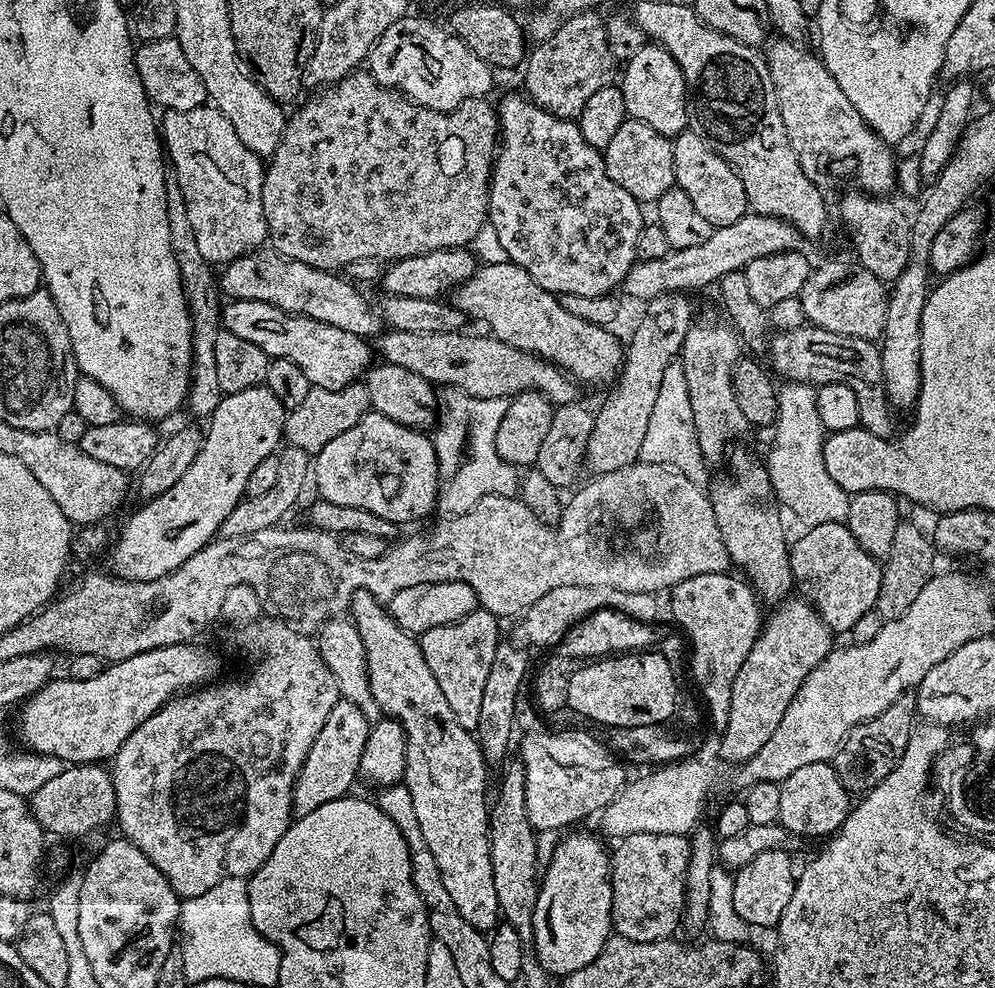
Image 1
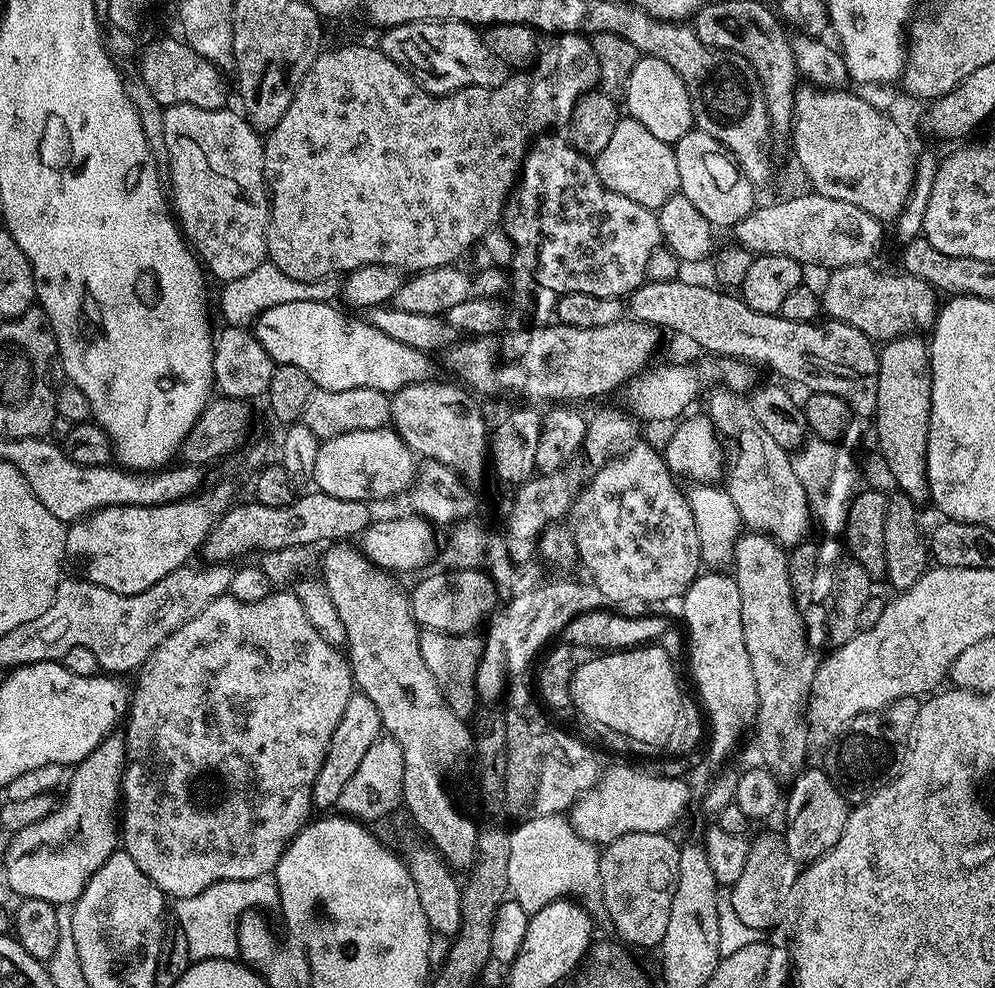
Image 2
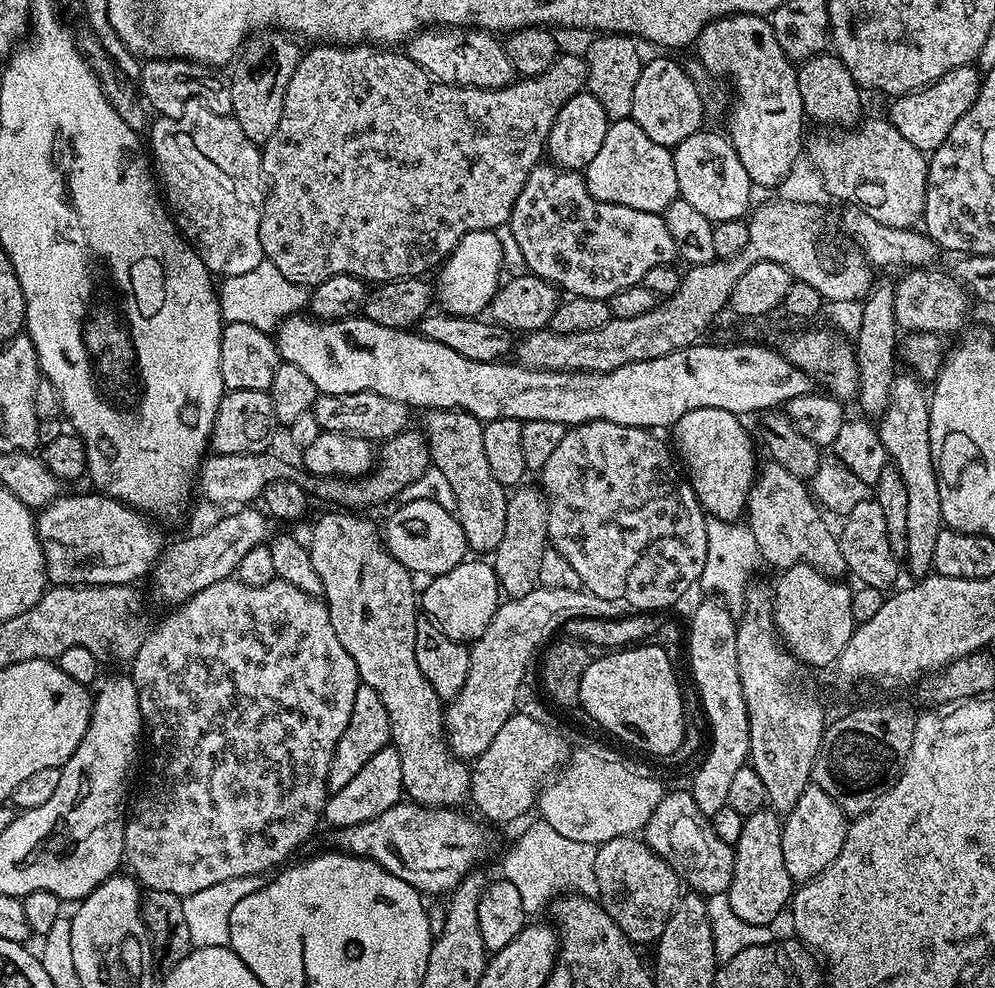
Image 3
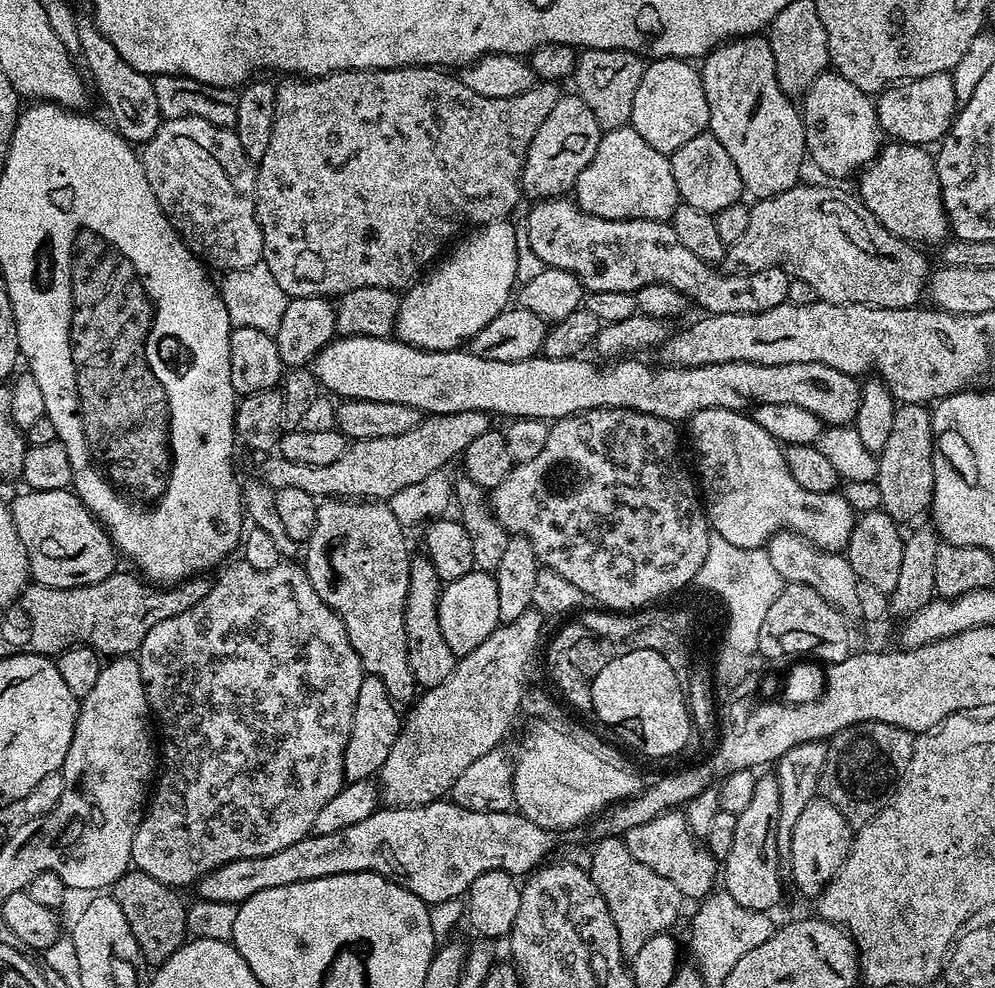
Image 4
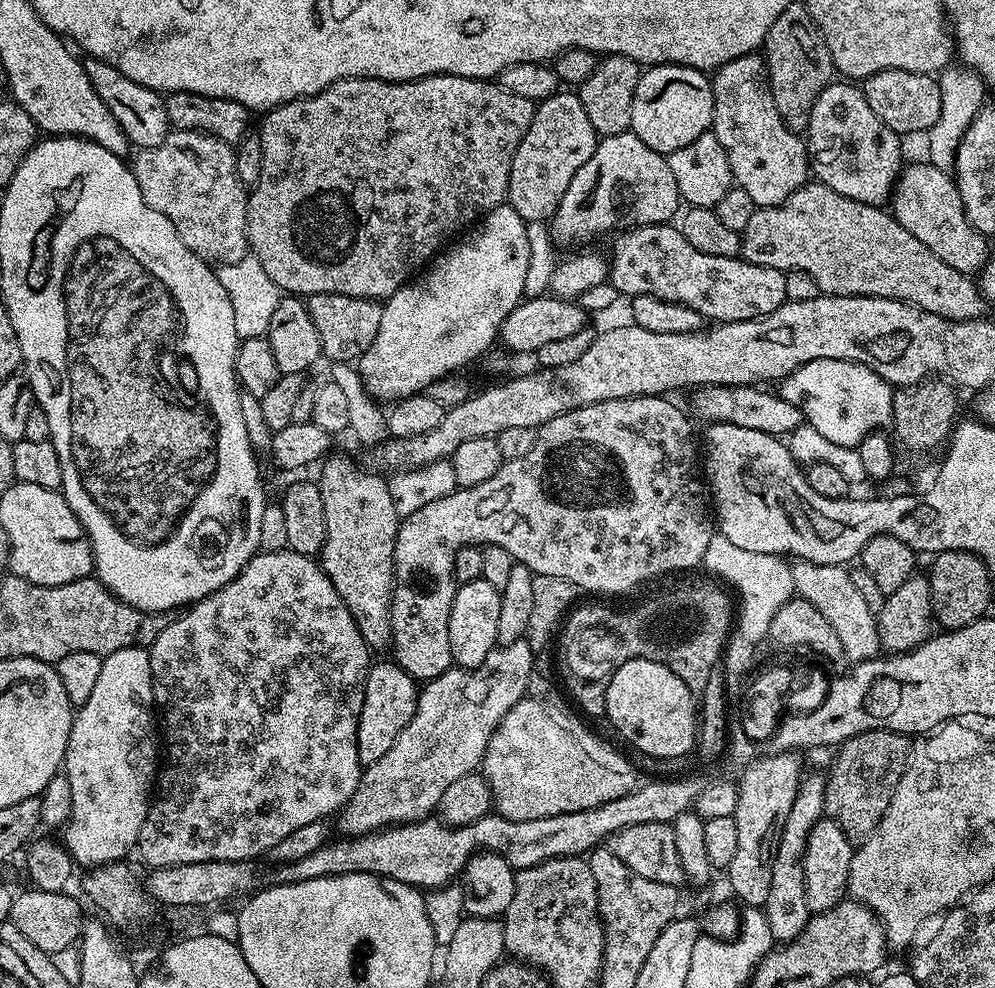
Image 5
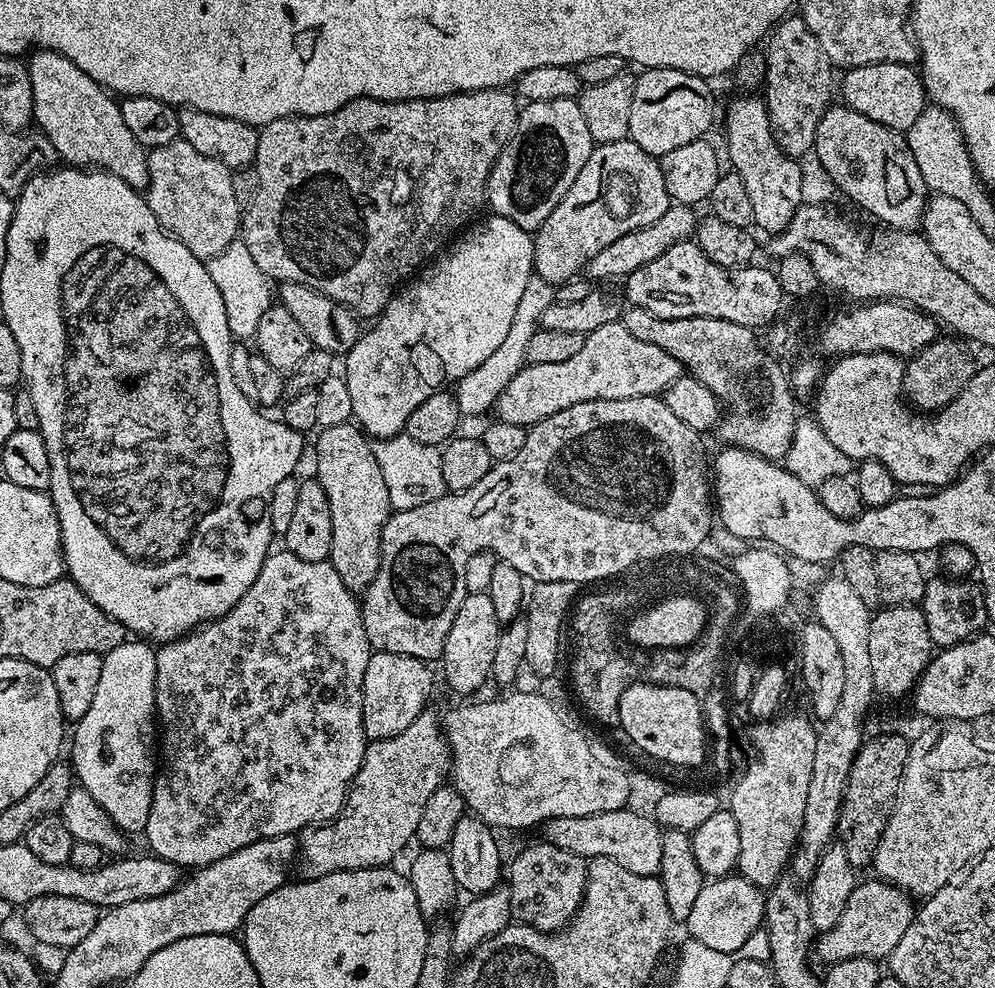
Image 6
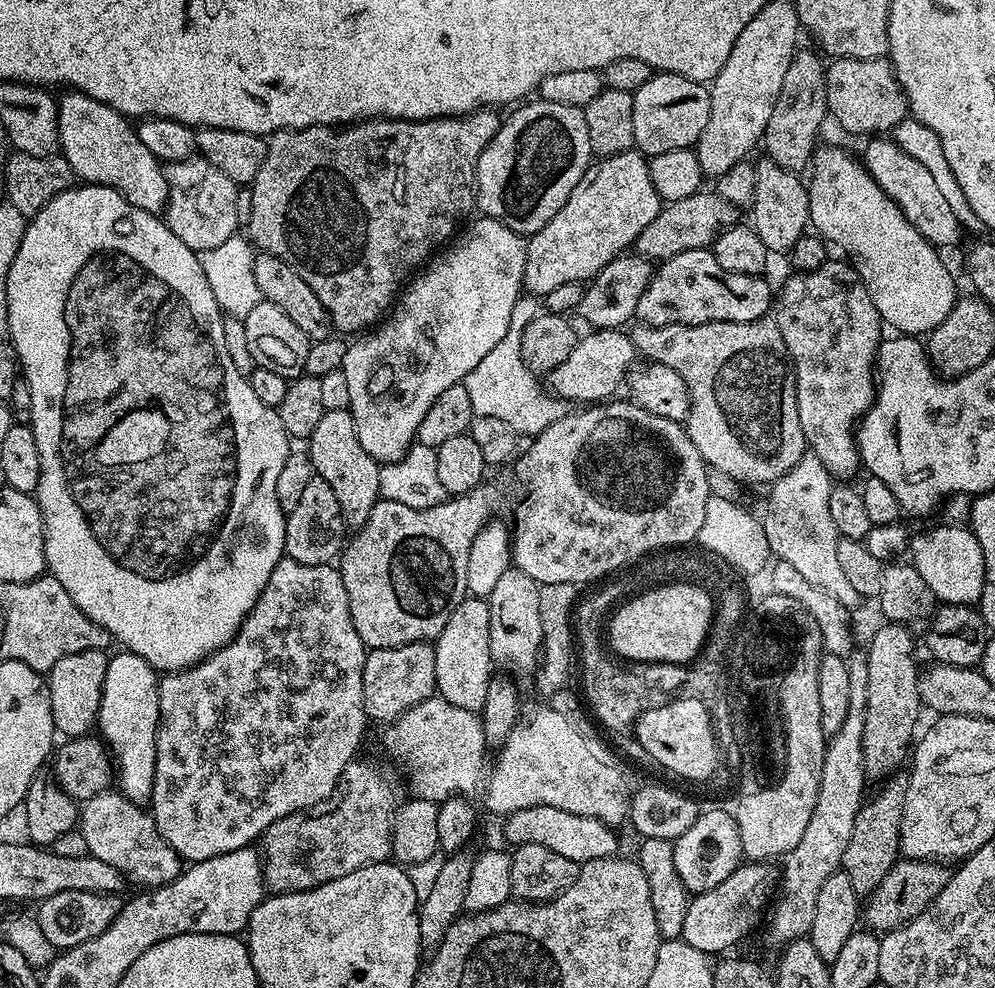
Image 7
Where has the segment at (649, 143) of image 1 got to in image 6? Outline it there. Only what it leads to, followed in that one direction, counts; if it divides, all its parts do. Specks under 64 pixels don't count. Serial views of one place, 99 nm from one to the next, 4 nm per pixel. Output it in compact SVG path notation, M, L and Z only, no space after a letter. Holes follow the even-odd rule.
M631 138L596 144L590 158L586 158L586 166L578 170L574 186L566 190L562 202L550 210L550 218L534 233L535 275L553 285L581 275L598 250L606 250L610 242L622 238L622 234L630 234L630 230L650 226L650 222L666 214L669 203L657 157L646 154Z

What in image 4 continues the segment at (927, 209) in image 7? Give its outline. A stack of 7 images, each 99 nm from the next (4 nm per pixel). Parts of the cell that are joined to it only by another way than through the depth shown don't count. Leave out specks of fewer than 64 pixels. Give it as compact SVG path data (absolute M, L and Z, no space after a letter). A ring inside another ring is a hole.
M826 70L814 78L802 97L802 115L807 155L828 176L859 173L880 153L882 133L873 97L858 90L854 82L846 82L835 70Z

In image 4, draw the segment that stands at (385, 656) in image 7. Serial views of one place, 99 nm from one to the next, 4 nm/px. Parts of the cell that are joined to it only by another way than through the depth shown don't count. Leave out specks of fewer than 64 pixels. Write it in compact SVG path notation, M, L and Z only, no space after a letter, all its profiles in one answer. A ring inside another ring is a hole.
M365 675L362 686L358 689L358 702L354 706L354 726L350 730L350 742L346 742L344 755L344 779L347 783L372 780L386 762L390 746L398 738L402 727L402 716L399 716L398 705L392 700L386 686L376 676Z

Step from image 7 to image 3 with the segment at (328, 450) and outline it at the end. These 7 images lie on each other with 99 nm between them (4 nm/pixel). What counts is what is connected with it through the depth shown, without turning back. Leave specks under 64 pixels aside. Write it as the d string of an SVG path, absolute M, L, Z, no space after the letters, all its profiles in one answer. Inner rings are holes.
M364 514L348 515L352 516L322 517L312 528L312 544L310 540L310 547L308 548L314 570L318 572L318 578L322 578L324 596L328 606L328 613L330 614L330 622L334 626L334 634L338 634L338 642L342 642L346 654L350 654L350 658L354 658L354 666L358 666L358 674L360 675L362 683L366 686L370 686L374 690L378 690L378 698L382 698L382 706L386 706L388 717L390 718L390 730L392 731L391 743L396 747L398 754L402 758L402 782L404 783L404 791L407 799L430 808L456 808L460 806L463 800L467 801L469 799L472 786L472 774L469 765L449 748L446 739L446 729L444 727L445 705L442 703L440 695L434 690L434 686L425 678L422 674L422 670L418 666L418 658L416 657L418 592L417 589L412 589L412 580L414 581L413 573L409 572L406 566L402 566L402 562L398 562L388 553L379 527L375 528L375 526L364 517Z

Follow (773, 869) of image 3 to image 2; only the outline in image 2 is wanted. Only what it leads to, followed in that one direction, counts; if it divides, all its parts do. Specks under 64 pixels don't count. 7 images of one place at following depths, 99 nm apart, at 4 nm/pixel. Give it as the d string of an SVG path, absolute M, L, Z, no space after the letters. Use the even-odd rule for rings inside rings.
M779 831L764 832L756 837L753 835L746 854L746 866L742 866L738 882L730 888L734 914L738 914L738 918L742 918L746 926L767 930L779 916L781 919L782 909L790 894L790 886L794 886L796 881L797 871L798 861L790 854Z

